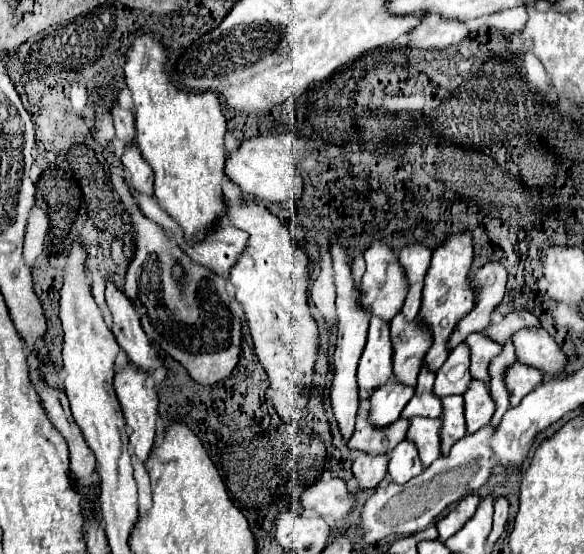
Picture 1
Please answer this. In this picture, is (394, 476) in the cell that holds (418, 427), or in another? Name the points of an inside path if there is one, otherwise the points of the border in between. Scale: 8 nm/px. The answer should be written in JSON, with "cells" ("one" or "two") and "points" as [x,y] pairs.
{"cells":"two","points":[[406,439],[410,439],[410,441],[415,445],[415,448],[417,449],[419,455],[420,463],[424,466],[424,468]]}

